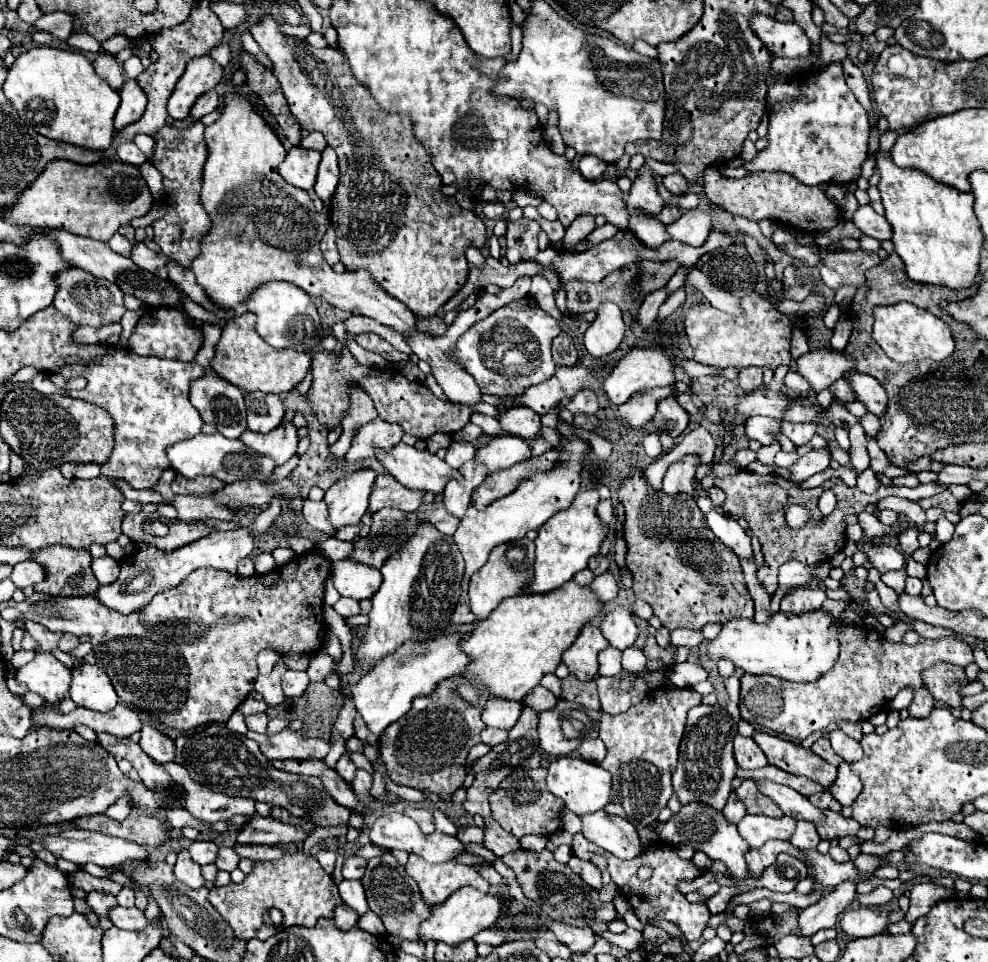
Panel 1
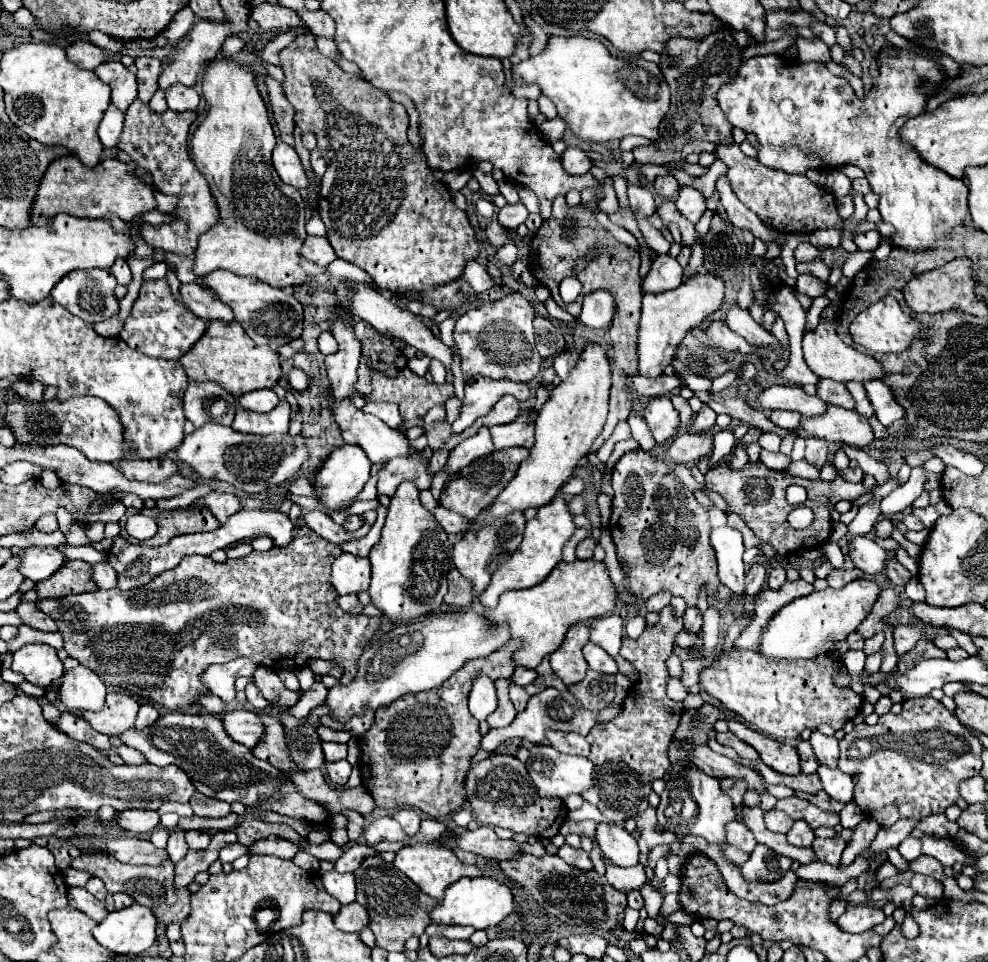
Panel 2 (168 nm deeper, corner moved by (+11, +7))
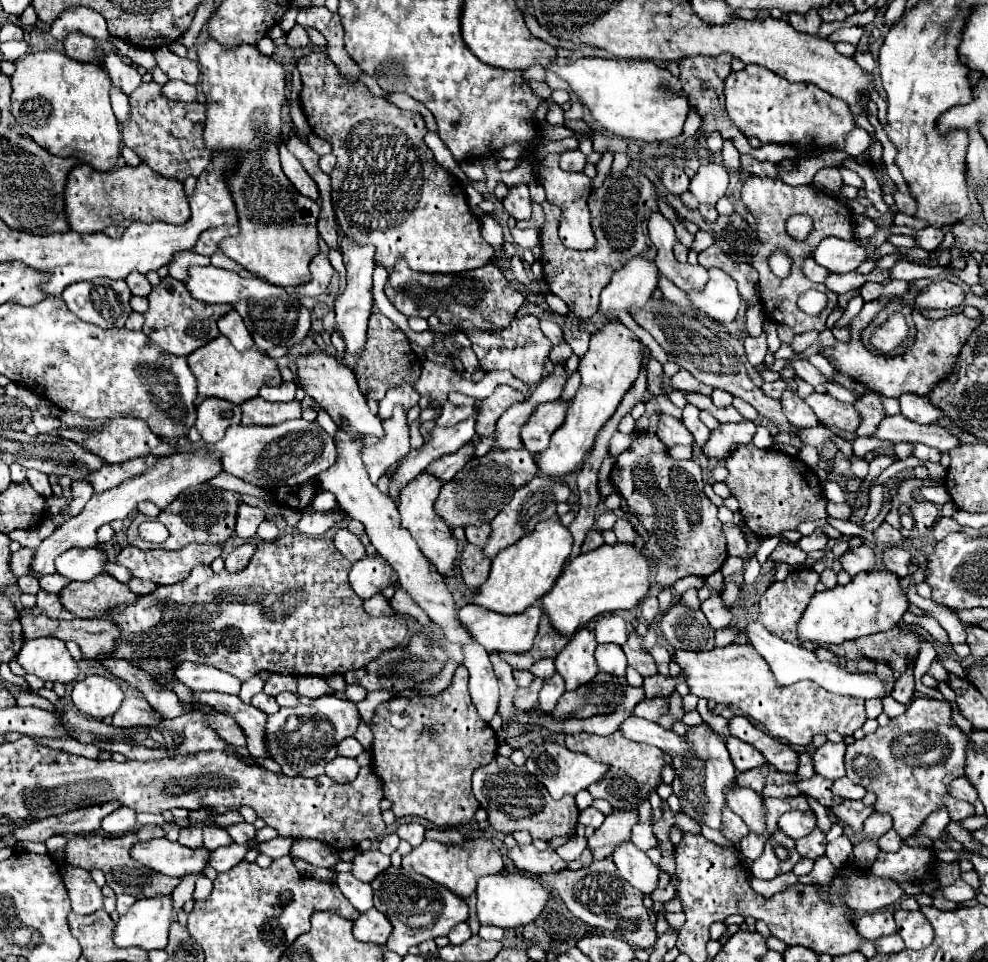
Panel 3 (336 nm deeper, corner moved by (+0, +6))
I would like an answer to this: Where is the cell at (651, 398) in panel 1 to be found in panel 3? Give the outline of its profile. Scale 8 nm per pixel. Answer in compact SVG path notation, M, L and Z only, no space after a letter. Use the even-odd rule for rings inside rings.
M681 369L677 375L671 377L671 385L673 385L673 389L679 389L679 391L693 391L693 393L703 393L703 395L711 395L711 391L713 391L713 389L709 389L709 385L701 385L701 381L697 381L685 369Z

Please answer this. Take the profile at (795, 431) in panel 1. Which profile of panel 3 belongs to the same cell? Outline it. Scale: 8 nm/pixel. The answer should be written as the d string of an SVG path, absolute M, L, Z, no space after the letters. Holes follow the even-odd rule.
M789 389L783 393L781 397L781 405L783 405L783 413L785 417L795 425L795 427L815 427L819 425L815 413L811 411L811 407L797 397L797 393L791 393Z

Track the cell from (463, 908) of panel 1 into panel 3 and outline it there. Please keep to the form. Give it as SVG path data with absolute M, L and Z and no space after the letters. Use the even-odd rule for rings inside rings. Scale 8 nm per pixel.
M521 873L485 875L477 883L477 917L479 923L497 925L503 929L527 925L539 917L539 913L547 905L547 899L549 899L547 889L529 875L521 875Z

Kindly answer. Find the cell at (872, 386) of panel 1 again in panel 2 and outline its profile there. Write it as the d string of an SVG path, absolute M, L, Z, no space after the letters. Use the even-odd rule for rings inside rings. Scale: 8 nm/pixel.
M868 380L868 382L864 382L864 390L866 390L866 394L868 394L868 398L870 398L872 406L874 406L876 418L884 426L890 426L892 422L904 418L904 410L894 400L890 388L882 380Z

